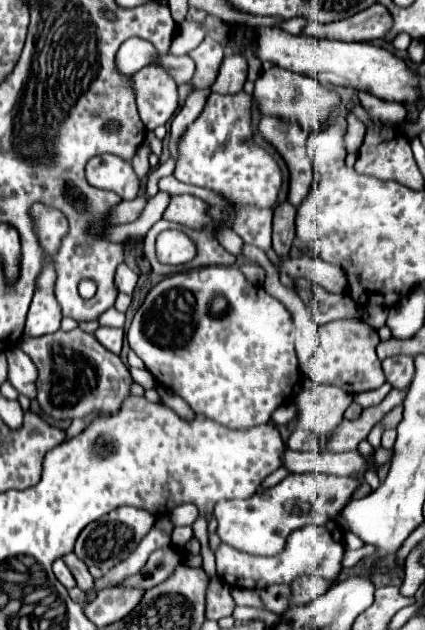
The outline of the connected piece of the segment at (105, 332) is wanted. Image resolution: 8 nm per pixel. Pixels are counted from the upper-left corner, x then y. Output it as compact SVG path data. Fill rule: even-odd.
M100 327L96 333L96 339L112 353L120 353L122 349L122 339L124 339L124 331L122 329L112 329L112 327Z

